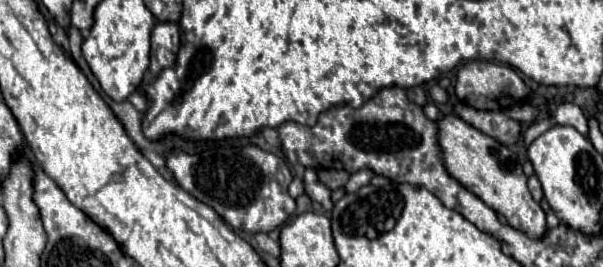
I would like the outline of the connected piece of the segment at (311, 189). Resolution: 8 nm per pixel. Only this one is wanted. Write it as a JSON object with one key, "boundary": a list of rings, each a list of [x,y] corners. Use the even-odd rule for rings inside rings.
{"boundary":[[[307,169],[307,171],[305,171],[305,179],[303,179],[303,183],[305,183],[305,193],[307,193],[313,201],[321,203],[321,205],[331,213],[331,211],[333,211],[331,189],[325,187],[325,185],[319,181],[319,177],[317,177],[317,173],[315,173],[313,169]]]}

